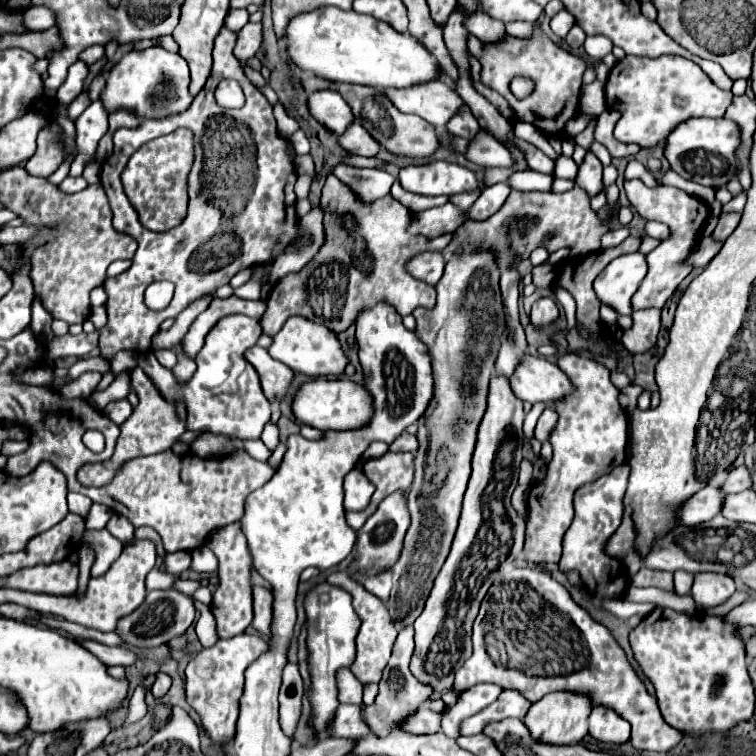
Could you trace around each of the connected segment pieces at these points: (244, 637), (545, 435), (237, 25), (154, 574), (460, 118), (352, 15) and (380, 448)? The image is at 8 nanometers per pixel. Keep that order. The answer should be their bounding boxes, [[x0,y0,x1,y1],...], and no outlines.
[[186,634,268,746],[536,406,558,442],[224,9,250,32],[146,566,178,590],[448,112,480,138],[286,6,442,88],[363,441,389,459]]

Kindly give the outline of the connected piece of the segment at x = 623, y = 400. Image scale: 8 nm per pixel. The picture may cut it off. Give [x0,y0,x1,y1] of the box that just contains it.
[620,384,644,414]

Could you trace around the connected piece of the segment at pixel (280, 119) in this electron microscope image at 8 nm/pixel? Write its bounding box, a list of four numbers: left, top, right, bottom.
[274,104,300,140]

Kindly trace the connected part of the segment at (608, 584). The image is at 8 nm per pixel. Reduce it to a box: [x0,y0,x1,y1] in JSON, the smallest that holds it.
[560,464,630,598]

